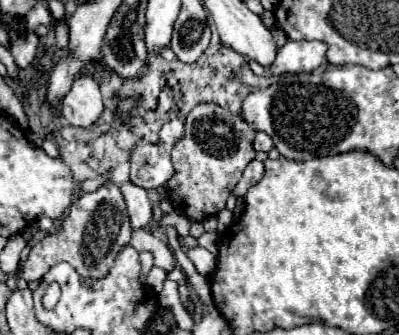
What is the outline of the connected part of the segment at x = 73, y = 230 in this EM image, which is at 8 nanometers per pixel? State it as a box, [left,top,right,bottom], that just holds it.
[22,183,132,279]

